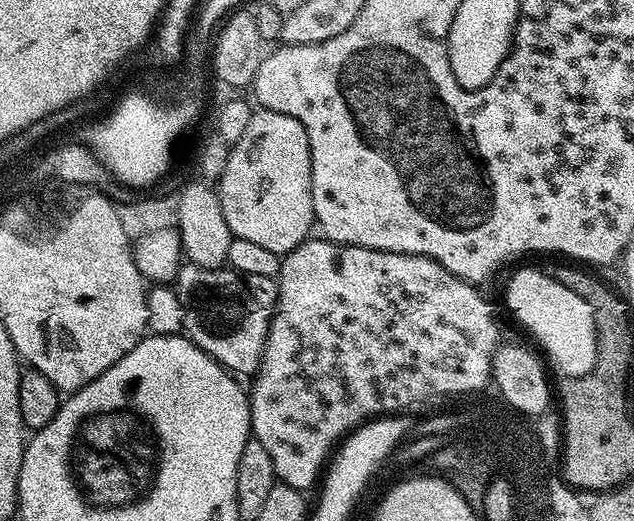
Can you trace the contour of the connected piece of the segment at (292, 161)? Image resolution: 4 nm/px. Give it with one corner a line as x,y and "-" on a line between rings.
255,109
244,136
230,146
228,164
216,183
216,193
233,237
260,244
280,256
307,241
316,223
310,145
304,124
280,112

